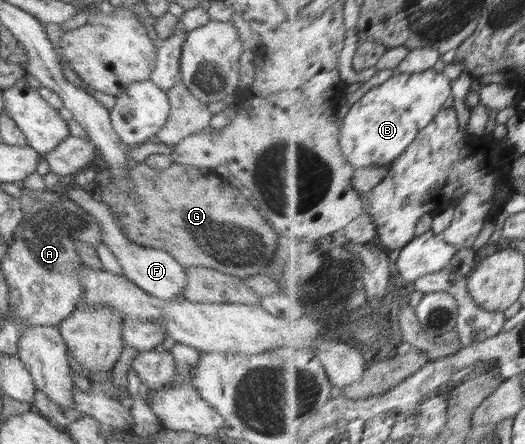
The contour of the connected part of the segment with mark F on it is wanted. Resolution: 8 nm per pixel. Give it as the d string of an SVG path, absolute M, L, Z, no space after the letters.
M74 185L72 189L66 190L64 196L72 200L72 202L76 202L76 204L80 205L80 208L86 210L88 214L92 214L98 220L98 224L102 226L100 227L102 243L117 258L126 278L155 298L166 301L181 298L186 286L186 272L183 266L168 251L153 249L152 247L142 246L134 242L131 243L117 227L112 211L110 211L106 204L98 202L92 197L90 188L81 188Z

